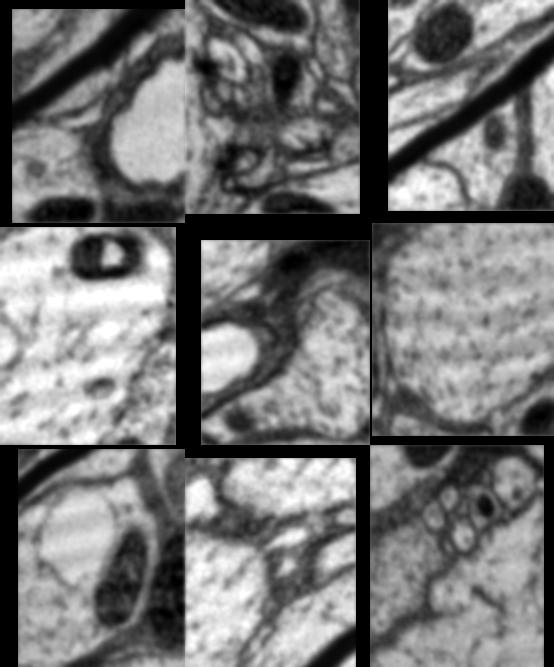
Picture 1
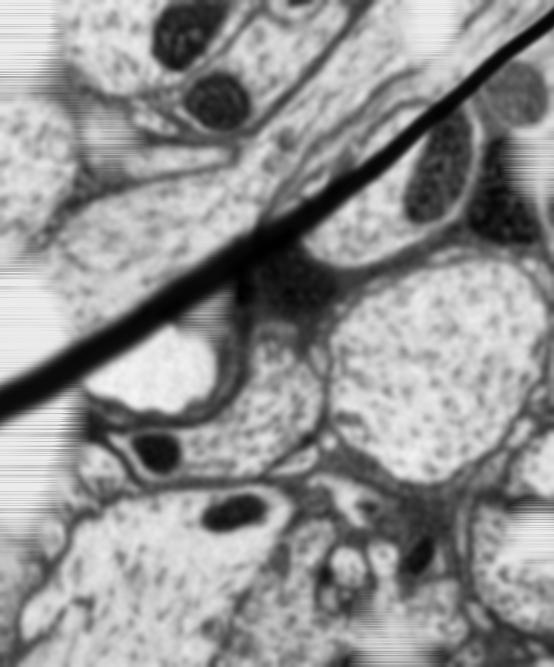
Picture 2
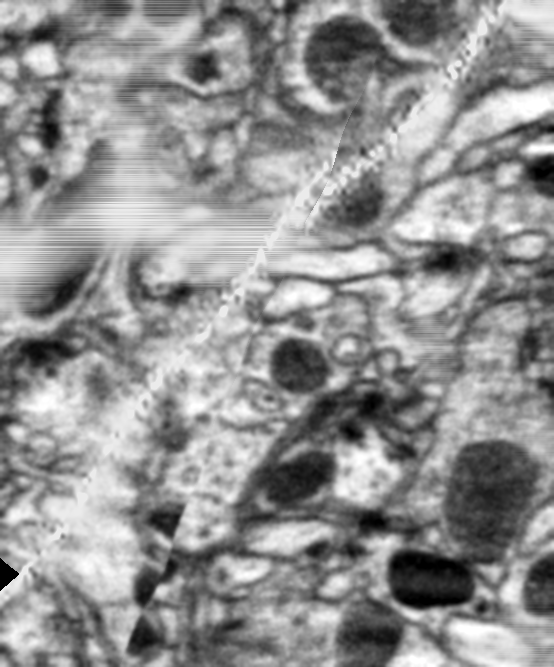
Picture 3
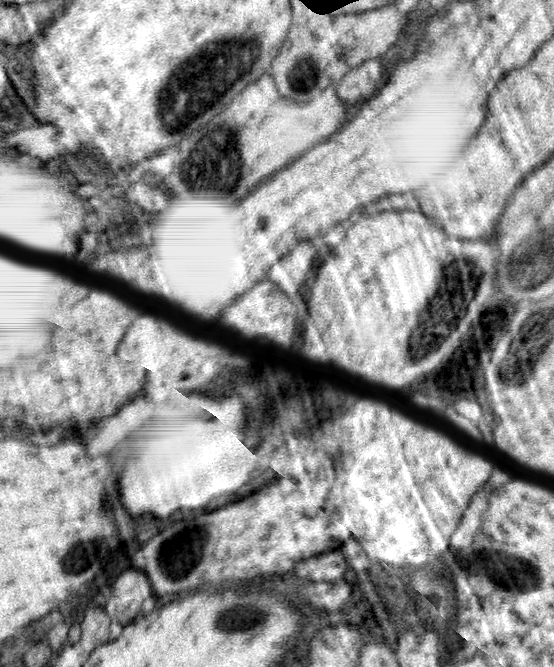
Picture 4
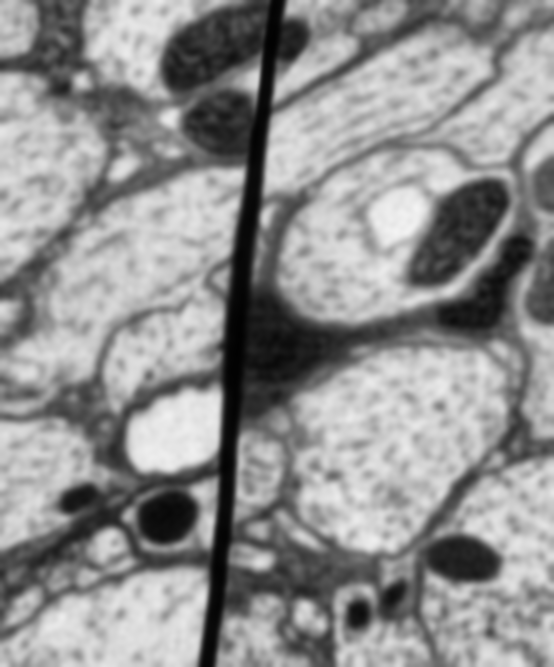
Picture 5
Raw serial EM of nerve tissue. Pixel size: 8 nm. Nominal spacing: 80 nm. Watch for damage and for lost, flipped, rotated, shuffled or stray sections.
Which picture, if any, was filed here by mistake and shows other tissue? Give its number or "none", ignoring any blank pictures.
3

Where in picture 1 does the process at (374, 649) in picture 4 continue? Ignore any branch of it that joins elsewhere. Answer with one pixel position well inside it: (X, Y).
(229, 63)

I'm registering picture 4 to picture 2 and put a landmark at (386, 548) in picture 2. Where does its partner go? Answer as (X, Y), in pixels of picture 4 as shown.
(419, 653)

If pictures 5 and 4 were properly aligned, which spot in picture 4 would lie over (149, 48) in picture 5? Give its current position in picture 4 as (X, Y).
(141, 76)

